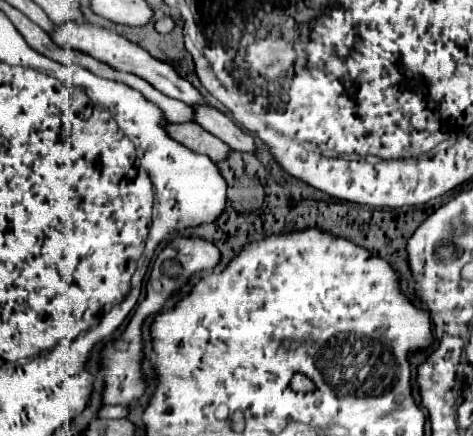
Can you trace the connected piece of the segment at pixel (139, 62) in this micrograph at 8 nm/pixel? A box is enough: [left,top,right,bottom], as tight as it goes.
[50,22,206,106]

